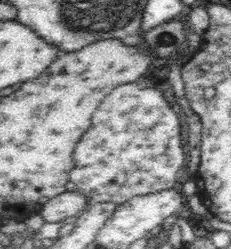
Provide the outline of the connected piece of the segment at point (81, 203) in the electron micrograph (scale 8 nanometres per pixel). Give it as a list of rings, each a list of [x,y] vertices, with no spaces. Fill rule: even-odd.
[[[64,191],[60,195],[56,195],[49,199],[44,207],[41,207],[41,216],[46,223],[64,222],[67,217],[78,216],[84,211],[90,201],[80,191],[70,192]]]

